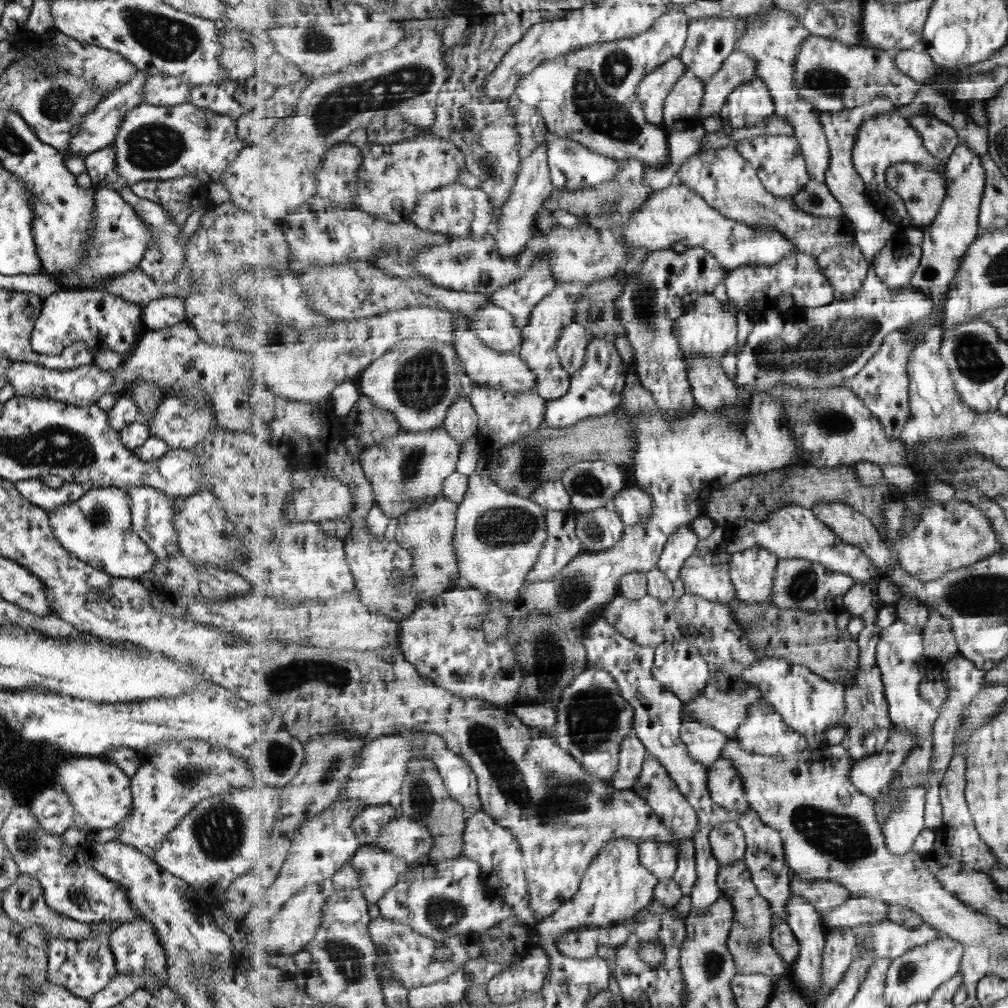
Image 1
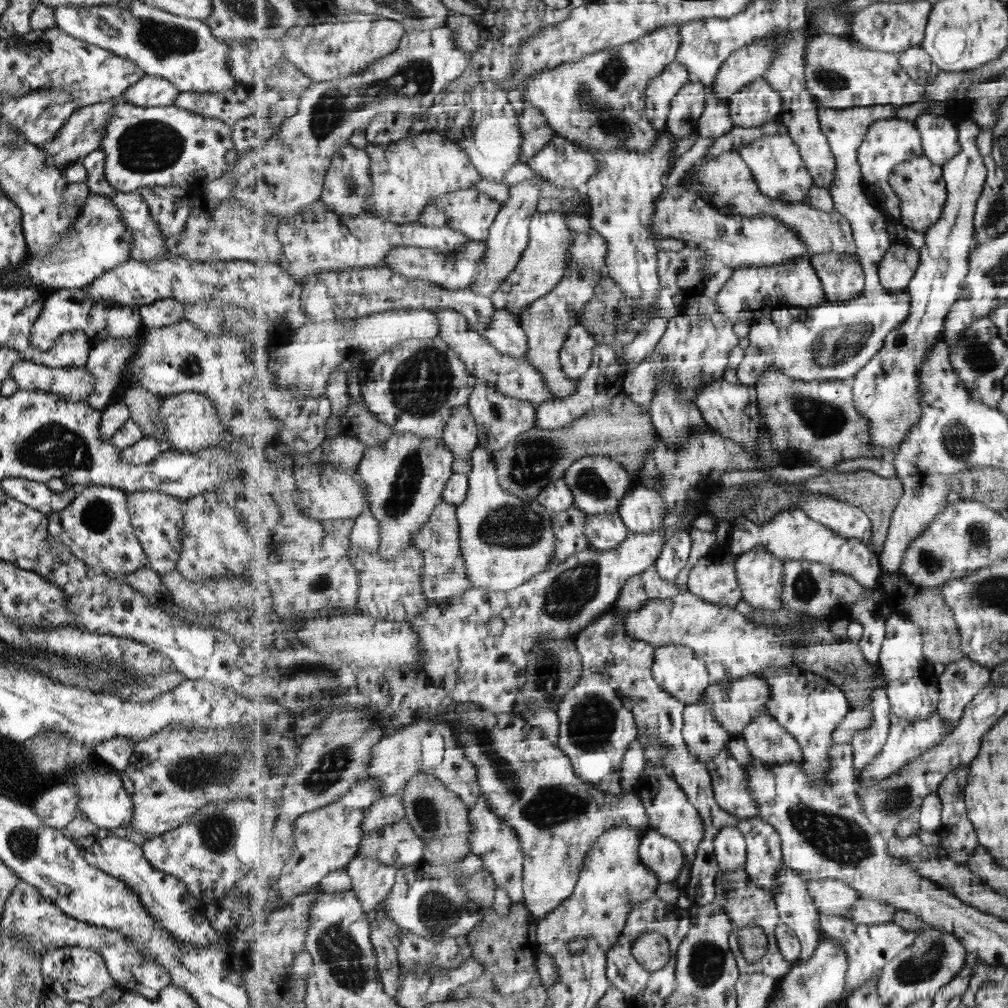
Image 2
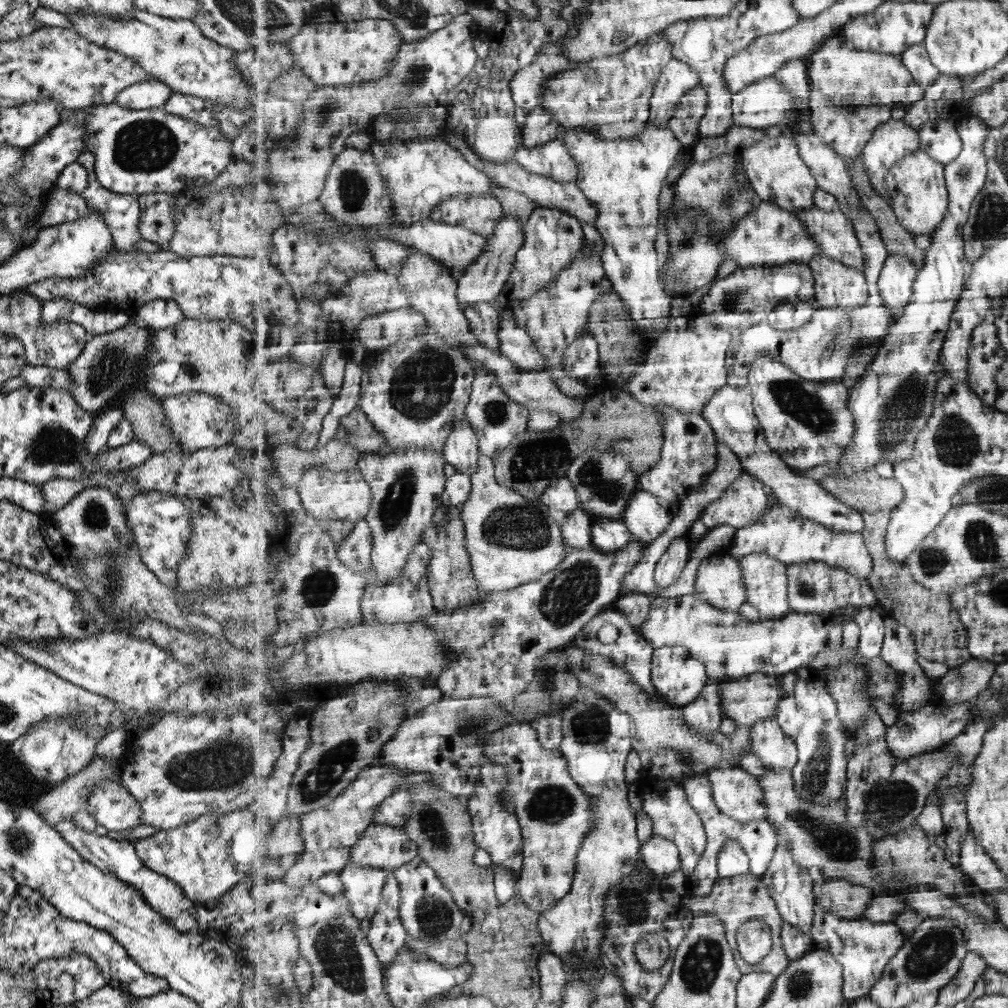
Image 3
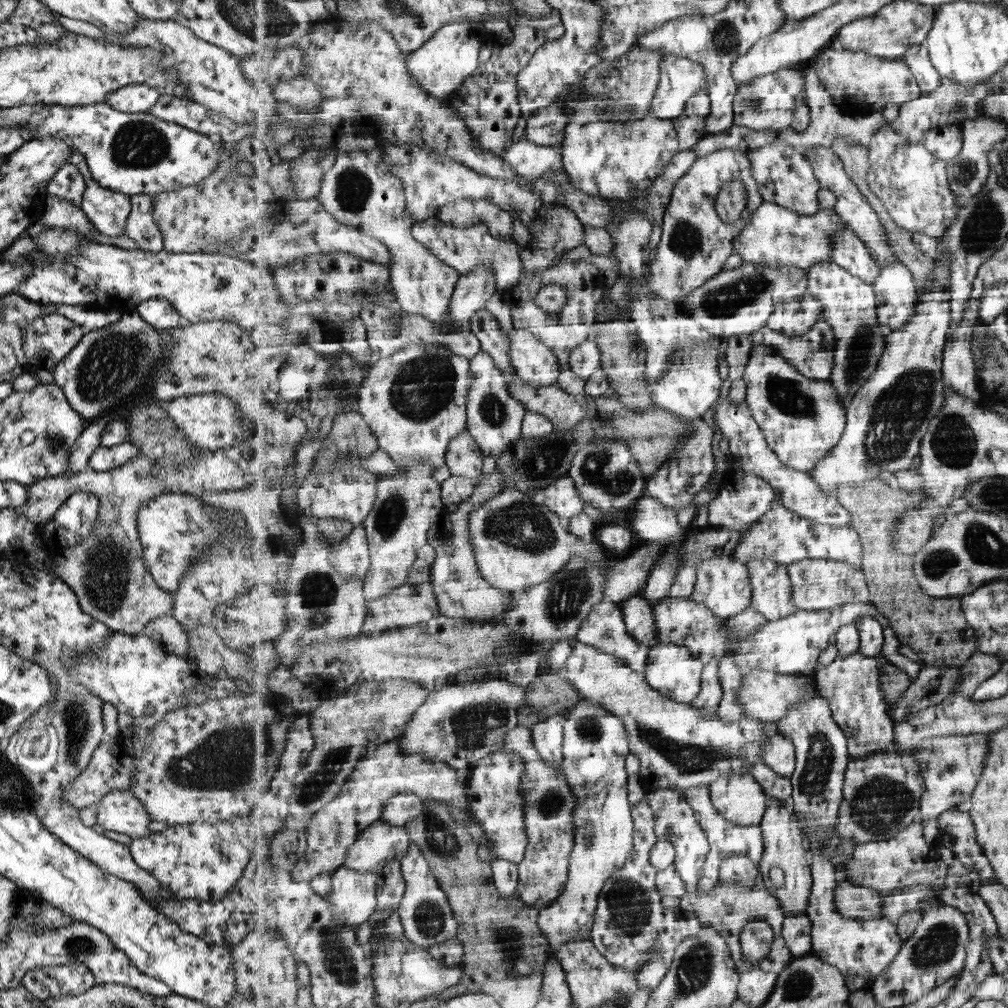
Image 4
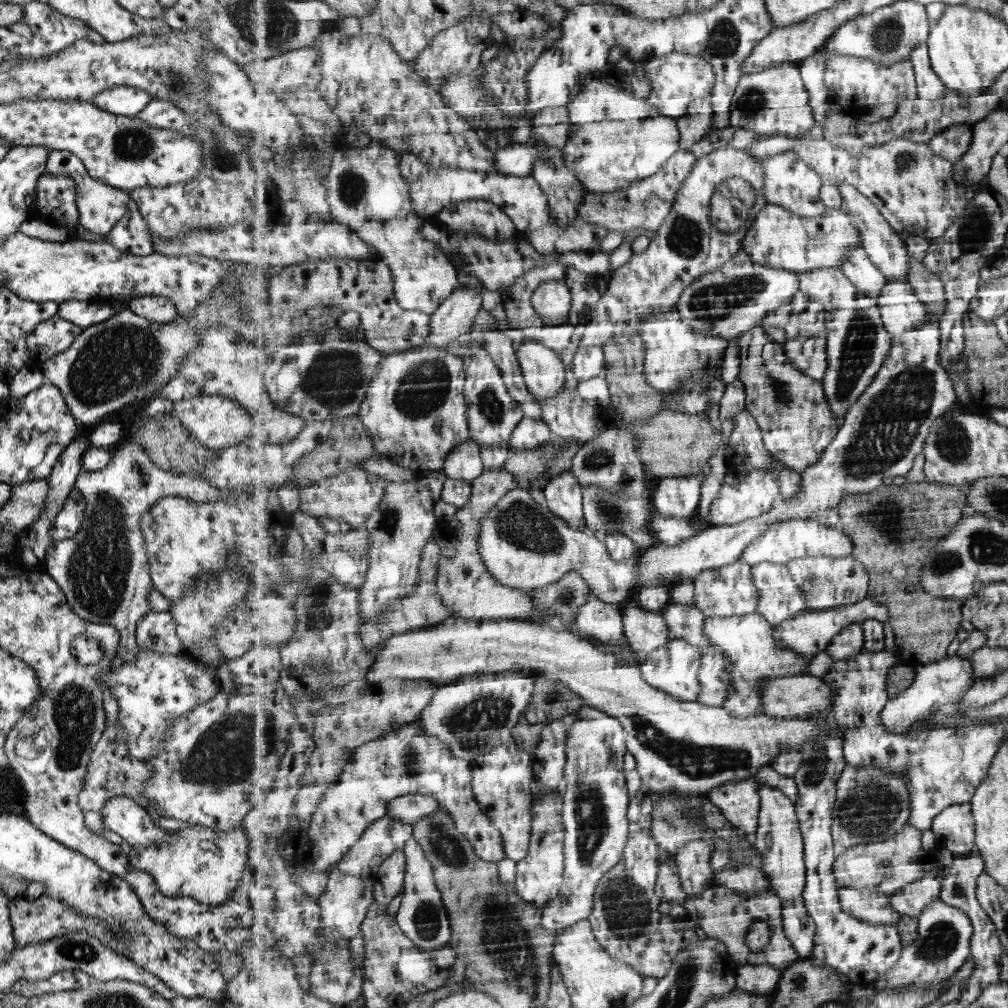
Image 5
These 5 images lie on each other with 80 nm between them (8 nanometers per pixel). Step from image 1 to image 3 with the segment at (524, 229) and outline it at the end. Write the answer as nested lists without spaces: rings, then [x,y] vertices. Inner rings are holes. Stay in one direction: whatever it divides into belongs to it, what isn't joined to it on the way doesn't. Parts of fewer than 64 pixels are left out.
[[[504,215],[500,223],[496,226],[496,231],[488,237],[488,245],[481,256],[468,266],[458,281],[458,301],[460,308],[477,306],[483,302],[493,302],[506,287],[506,282],[510,279],[515,266],[516,256],[523,246],[523,233],[519,220],[513,216]]]

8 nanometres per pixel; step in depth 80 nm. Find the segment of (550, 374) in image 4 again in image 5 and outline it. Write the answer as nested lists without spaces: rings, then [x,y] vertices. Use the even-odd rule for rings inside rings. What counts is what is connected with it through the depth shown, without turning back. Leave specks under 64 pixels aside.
[[[523,338],[516,355],[522,366],[526,385],[536,398],[551,398],[567,391],[567,368],[555,350]]]

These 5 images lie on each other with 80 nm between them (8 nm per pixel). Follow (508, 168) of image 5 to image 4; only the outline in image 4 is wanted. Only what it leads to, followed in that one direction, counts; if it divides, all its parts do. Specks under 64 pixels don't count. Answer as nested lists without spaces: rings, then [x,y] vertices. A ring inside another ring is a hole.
[[[523,138],[509,147],[502,157],[512,168],[516,168],[520,176],[525,176],[527,179],[537,179],[549,171],[567,173],[561,146],[538,146]]]

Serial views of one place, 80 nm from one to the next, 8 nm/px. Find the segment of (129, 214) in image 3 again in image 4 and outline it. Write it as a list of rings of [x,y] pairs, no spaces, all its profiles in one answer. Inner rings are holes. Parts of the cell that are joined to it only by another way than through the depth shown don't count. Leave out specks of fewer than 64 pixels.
[[[71,153],[64,164],[72,164],[84,180],[84,194],[79,209],[93,228],[105,236],[124,235],[124,222],[131,212],[127,195],[99,186],[91,177],[84,158]]]

